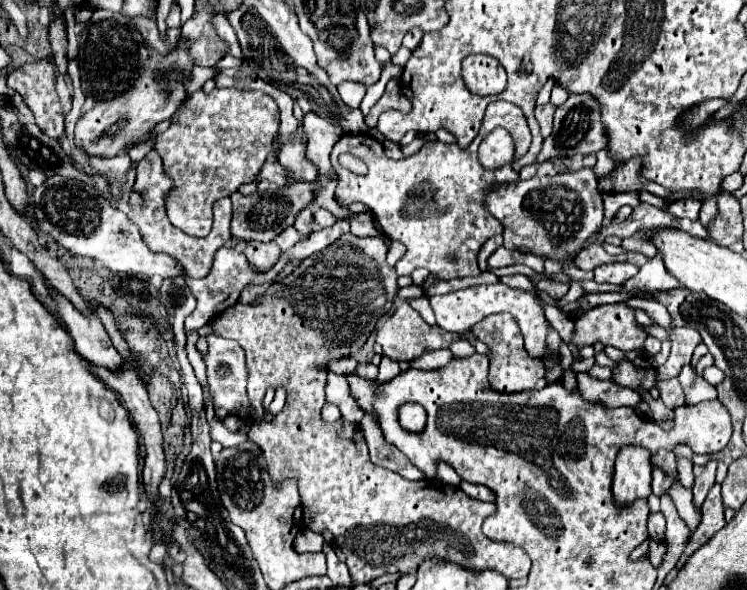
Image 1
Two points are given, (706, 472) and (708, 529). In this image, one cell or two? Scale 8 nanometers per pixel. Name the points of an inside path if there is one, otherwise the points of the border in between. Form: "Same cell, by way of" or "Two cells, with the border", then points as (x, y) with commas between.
Two cells, with the border (700, 510), (710, 489), (717, 483)

